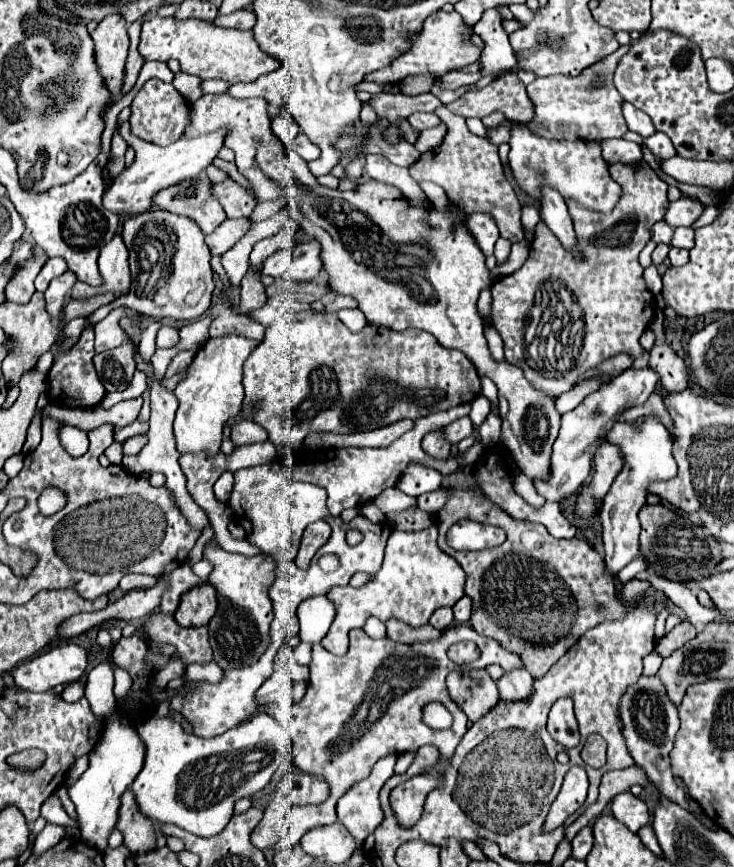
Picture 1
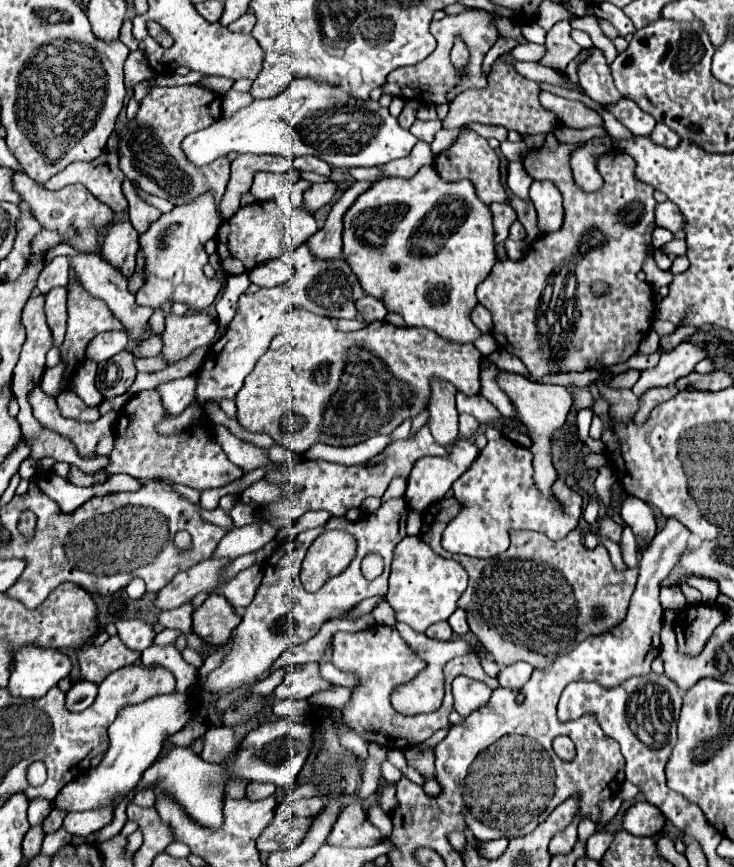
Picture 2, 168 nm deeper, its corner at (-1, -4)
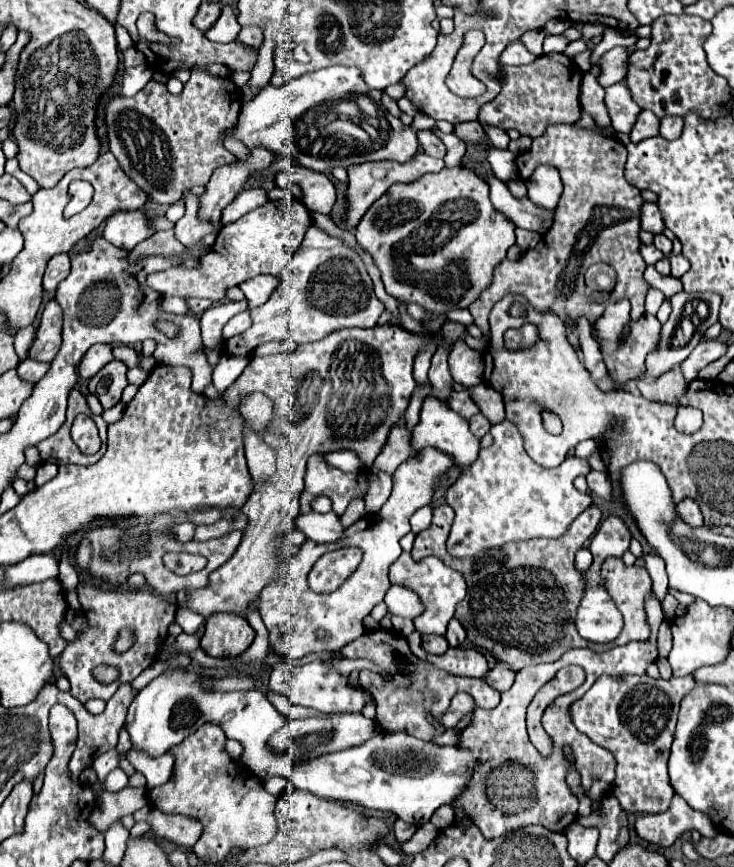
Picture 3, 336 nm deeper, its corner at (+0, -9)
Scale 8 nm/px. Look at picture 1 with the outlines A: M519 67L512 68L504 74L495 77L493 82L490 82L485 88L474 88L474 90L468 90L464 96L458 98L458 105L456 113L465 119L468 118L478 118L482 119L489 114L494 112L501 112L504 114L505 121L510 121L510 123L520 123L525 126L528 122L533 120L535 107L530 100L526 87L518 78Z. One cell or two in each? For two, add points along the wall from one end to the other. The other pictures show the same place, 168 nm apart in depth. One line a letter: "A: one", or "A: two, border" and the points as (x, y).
A: one

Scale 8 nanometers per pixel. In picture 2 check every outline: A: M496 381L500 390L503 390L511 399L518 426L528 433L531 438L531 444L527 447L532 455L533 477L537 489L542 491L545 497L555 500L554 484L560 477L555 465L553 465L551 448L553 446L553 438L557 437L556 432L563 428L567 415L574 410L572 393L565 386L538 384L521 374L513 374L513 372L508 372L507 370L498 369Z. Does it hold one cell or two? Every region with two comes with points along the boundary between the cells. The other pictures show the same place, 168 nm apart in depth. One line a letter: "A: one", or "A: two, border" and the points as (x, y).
A: one

